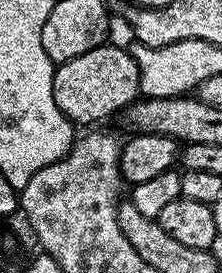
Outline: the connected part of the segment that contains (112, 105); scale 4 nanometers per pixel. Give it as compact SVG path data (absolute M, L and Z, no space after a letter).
M106 45L104 47L96 47L91 49L91 53L82 53L79 57L75 57L71 61L60 64L54 70L53 73L53 92L55 93L55 105L59 105L61 112L67 116L67 118L74 124L80 125L80 123L93 123L89 125L97 125L100 119L105 119L108 115L113 115L116 113L124 112L125 108L129 106L130 103L134 102L138 98L139 92L137 90L143 87L143 80L139 77L139 65L133 60L132 54L128 50L125 51L121 47L112 47L112 45Z

